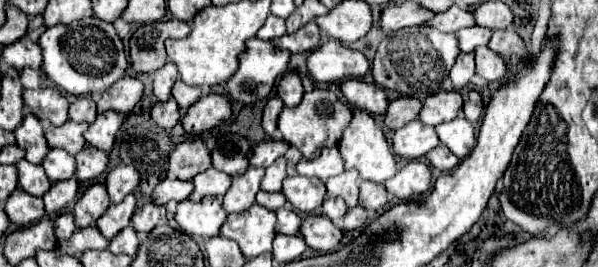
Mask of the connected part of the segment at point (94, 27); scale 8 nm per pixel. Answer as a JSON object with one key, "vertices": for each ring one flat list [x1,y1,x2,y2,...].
{"vertices":[[92,16,92,24,82,28,56,24,42,32,38,46,42,48,44,74,64,92,74,96,102,94,126,72,126,54,120,36,110,22]]}

